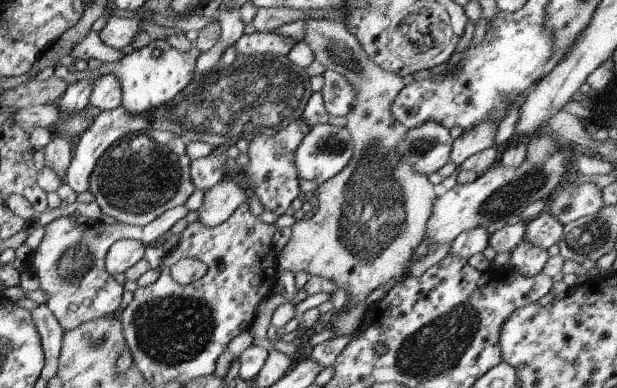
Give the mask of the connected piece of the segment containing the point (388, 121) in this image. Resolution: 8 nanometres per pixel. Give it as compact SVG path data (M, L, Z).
M305 18L301 20L304 23L303 42L309 46L313 52L315 61L320 62L325 69L337 71L343 79L349 82L349 86L355 90L355 102L345 115L347 122L345 128L351 136L353 148L351 148L351 158L347 166L336 174L333 178L318 184L315 191L318 206L317 211L307 220L300 219L291 226L289 240L282 247L279 255L276 255L277 271L289 270L297 272L303 270L310 276L318 276L329 280L335 288L345 290L347 294L346 304L340 308L337 314L331 316L329 320L329 329L335 331L335 336L351 336L360 330L363 314L367 312L368 306L365 305L365 299L369 294L379 286L389 281L396 283L405 280L405 277L419 277L426 269L436 264L449 251L449 244L433 244L428 247L427 253L414 260L411 265L412 254L415 248L423 240L425 234L425 225L430 210L436 197L433 191L433 185L423 174L413 170L407 162L404 161L404 155L399 150L399 144L403 140L406 128L391 116L391 102L397 96L397 93L403 88L401 77L396 74L389 74L381 70L377 64L373 64L365 56L355 36L347 29L344 23L337 20L325 20L325 18Z

